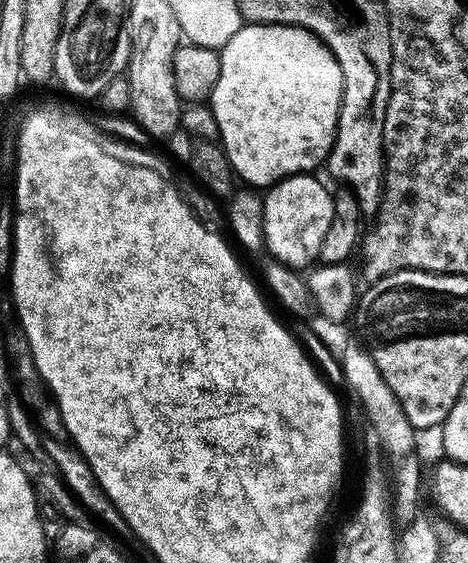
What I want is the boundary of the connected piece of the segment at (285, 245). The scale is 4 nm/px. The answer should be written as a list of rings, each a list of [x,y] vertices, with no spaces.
[[[312,173],[292,175],[280,180],[263,196],[267,254],[293,269],[311,268],[319,260],[326,229],[330,229],[334,195],[316,177]]]

